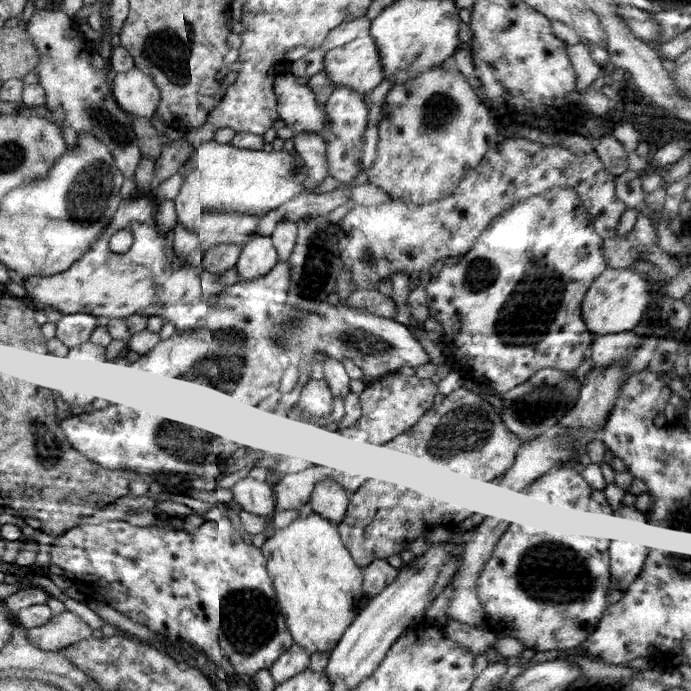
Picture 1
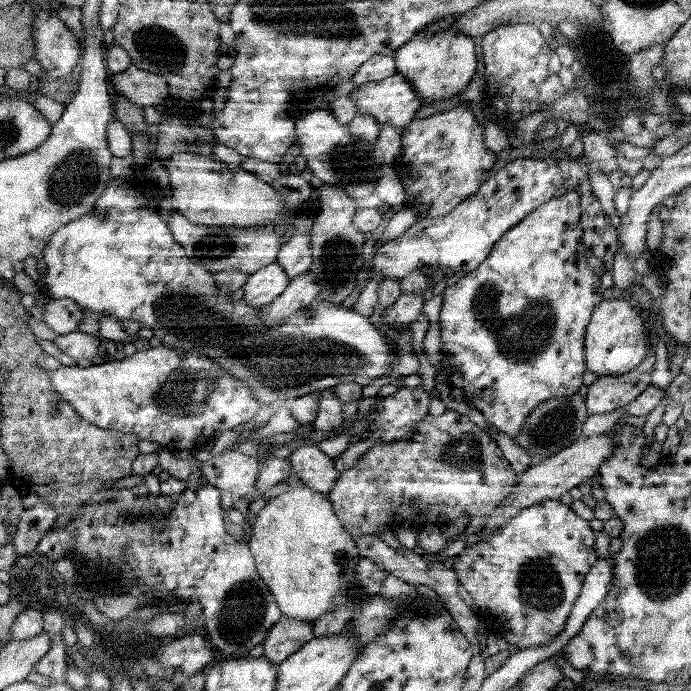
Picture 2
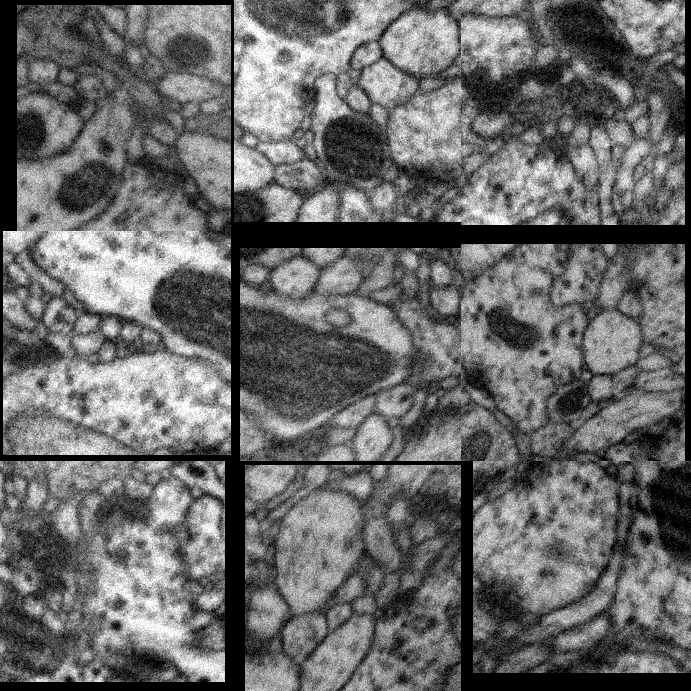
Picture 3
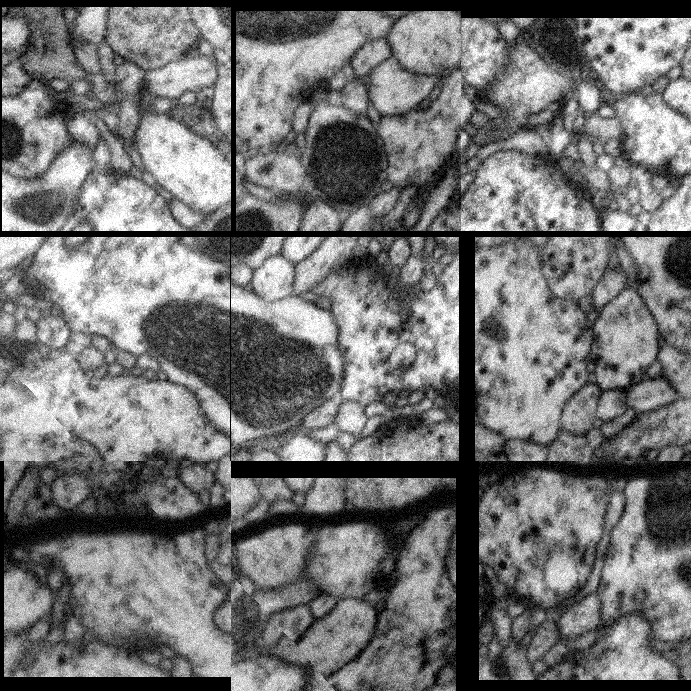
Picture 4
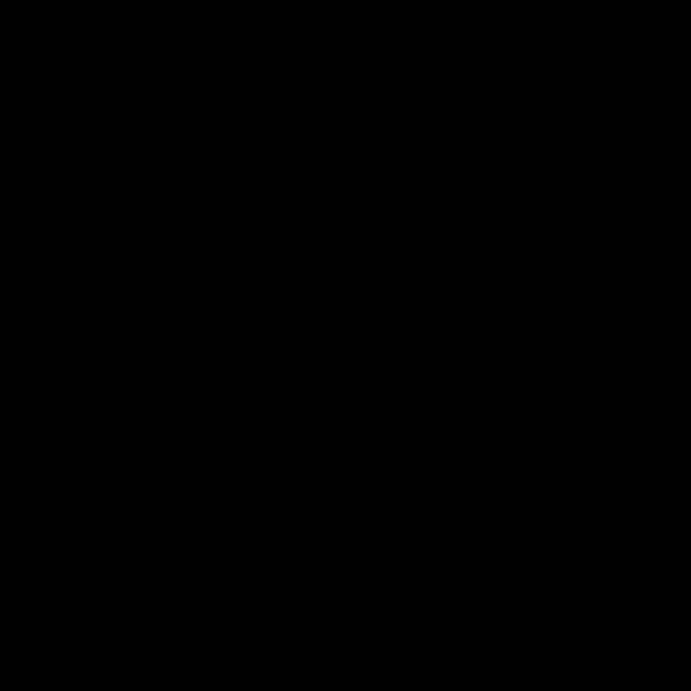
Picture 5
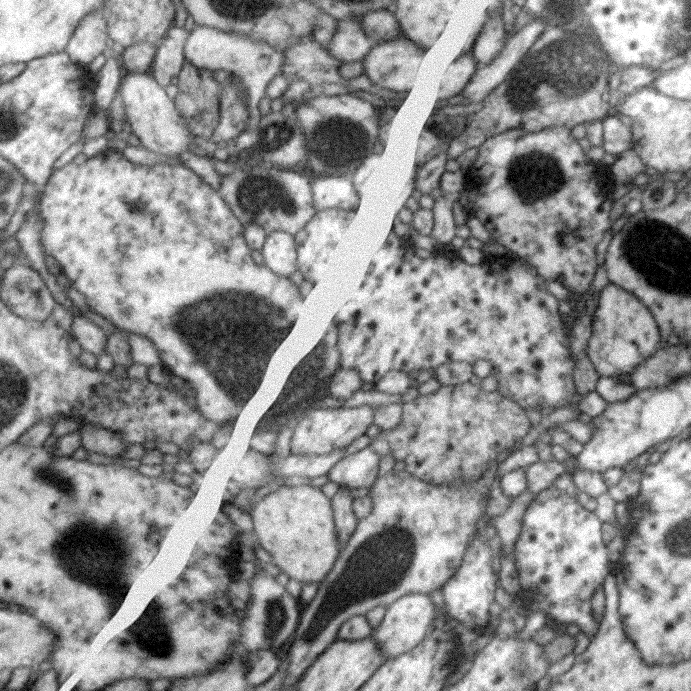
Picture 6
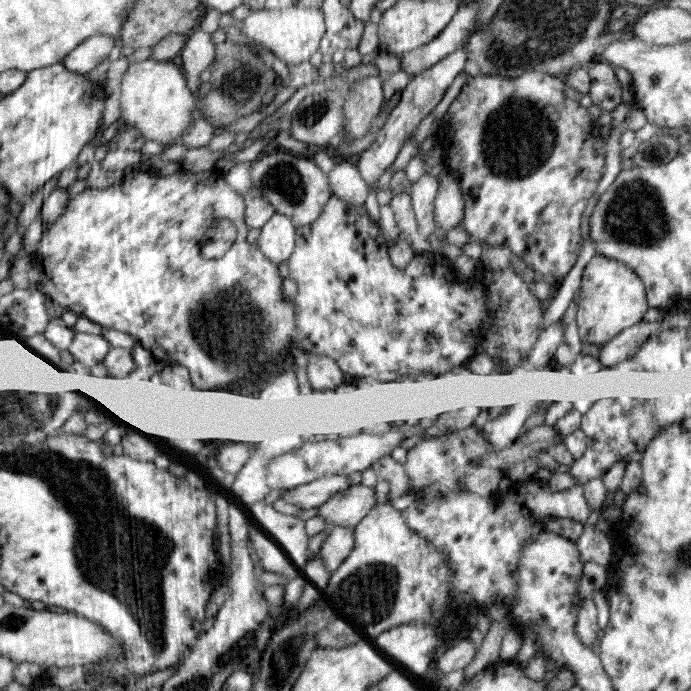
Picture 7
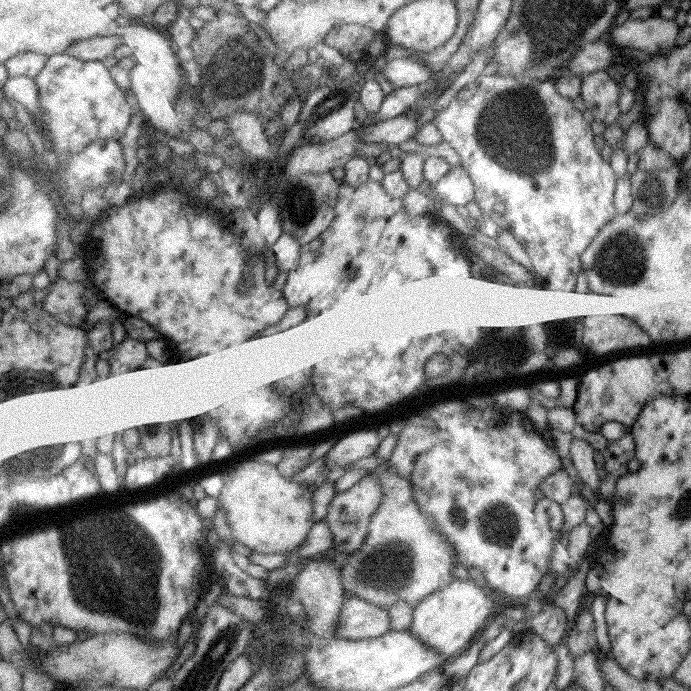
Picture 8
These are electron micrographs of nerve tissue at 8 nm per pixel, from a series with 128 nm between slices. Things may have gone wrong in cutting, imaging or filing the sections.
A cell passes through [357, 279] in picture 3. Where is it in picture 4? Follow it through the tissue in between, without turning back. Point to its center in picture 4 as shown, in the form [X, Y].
[336, 250]

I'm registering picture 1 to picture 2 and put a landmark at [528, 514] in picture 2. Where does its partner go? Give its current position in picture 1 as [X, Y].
[536, 482]

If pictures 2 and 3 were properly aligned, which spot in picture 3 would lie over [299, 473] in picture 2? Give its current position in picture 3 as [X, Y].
[337, 479]

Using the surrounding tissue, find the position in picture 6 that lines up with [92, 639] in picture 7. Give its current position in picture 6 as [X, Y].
[61, 635]

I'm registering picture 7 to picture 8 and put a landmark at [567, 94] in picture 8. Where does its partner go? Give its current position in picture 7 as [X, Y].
[568, 85]

